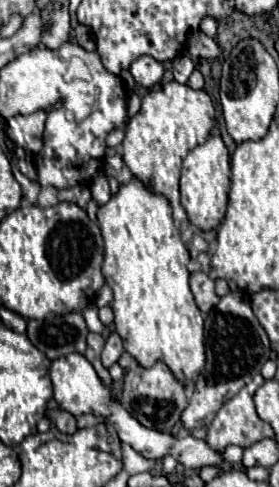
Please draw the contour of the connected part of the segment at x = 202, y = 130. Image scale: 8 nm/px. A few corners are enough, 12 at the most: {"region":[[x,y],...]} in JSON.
{"region":[[178,81],[150,89],[128,121],[126,167],[188,225],[180,165],[208,139],[214,105]]}

